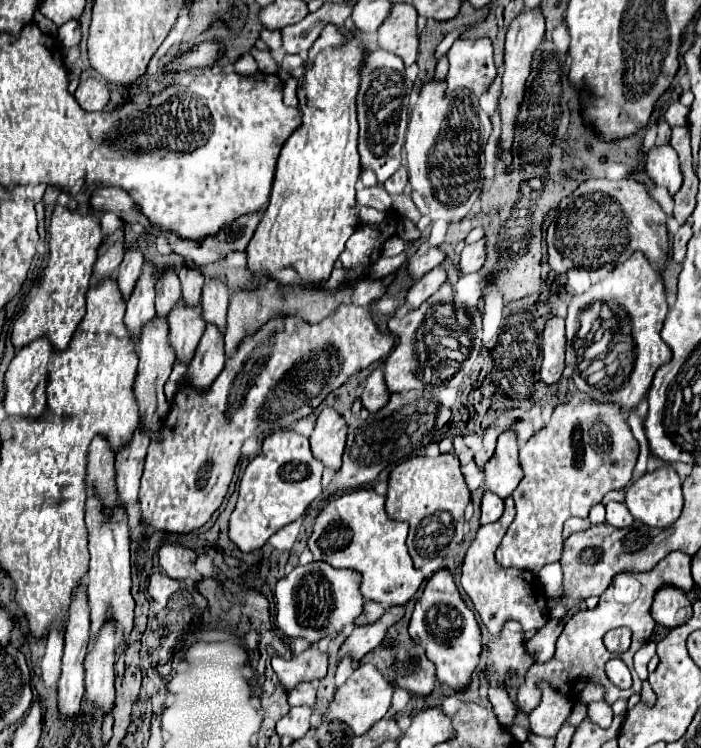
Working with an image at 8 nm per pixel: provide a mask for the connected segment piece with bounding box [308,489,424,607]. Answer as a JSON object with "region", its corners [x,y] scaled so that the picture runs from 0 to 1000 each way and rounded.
{"region":[[[505,654],[471,667],[451,691],[439,731],[454,750],[465,750],[482,761],[496,758],[516,766],[514,790],[519,801],[536,803],[548,811],[576,811],[605,777],[605,766],[588,755],[582,742],[582,702],[553,694],[548,670],[551,664],[534,659],[531,654]]]}

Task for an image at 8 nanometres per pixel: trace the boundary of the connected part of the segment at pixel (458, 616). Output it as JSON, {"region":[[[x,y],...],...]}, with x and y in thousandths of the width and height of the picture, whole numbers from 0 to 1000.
{"region":[[[639,761],[622,763],[608,777],[605,793],[591,811],[582,844],[585,852],[608,868],[608,878],[622,889],[625,910],[653,926],[662,926],[670,918],[673,900],[685,886],[688,846],[676,820],[659,803]]]}

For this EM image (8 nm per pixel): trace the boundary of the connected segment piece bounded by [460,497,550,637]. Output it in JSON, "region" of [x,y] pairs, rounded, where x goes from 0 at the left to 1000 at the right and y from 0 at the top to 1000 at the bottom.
{"region":[[[725,664],[719,670],[719,686],[710,697],[685,702],[676,723],[670,726],[662,750],[659,750],[659,774],[656,782],[668,793],[668,798],[676,806],[676,814],[682,817],[688,833],[696,838],[702,852],[713,852],[719,833],[725,830],[739,830],[748,844],[756,841],[770,841],[779,836],[785,820],[779,809],[779,795],[773,793],[773,782],[759,769],[756,763],[742,763],[742,761],[716,761],[710,758],[705,747],[705,737],[710,734],[725,702],[733,694],[733,670]]]}

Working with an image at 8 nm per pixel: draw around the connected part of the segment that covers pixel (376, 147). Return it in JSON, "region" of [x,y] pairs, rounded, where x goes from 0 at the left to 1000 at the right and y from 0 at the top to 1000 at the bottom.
{"region":[[[536,66],[525,68],[514,92],[514,119],[511,119],[511,164],[514,164],[514,218],[516,226],[536,231],[539,245],[559,237],[573,215],[571,199],[576,191],[582,170],[582,130],[588,124],[588,106],[579,103],[576,84],[568,74]]]}

